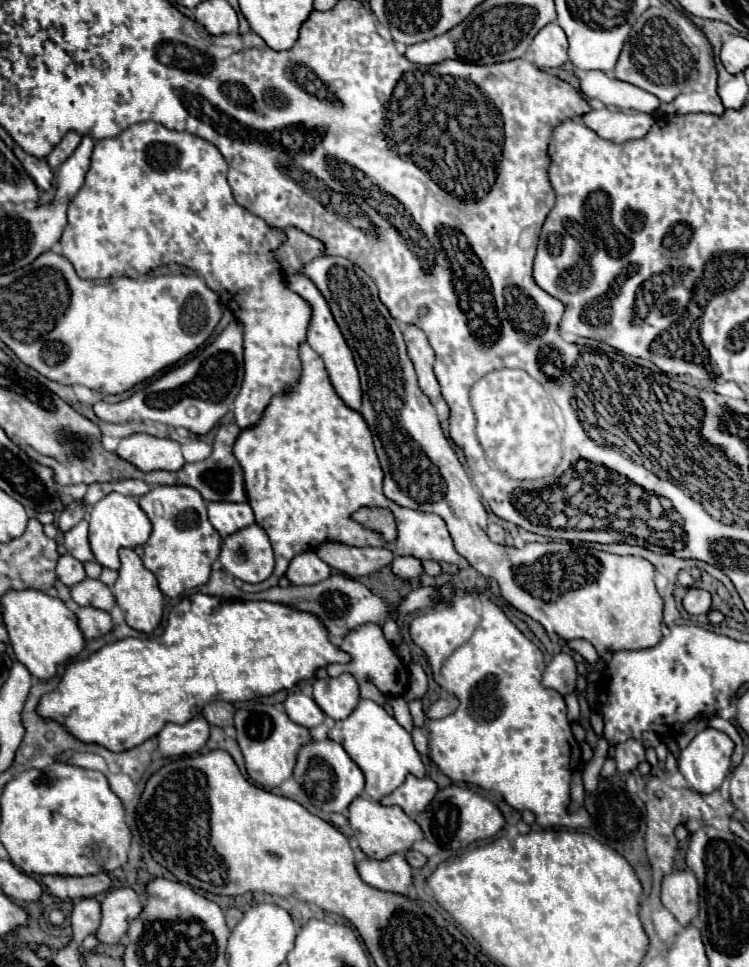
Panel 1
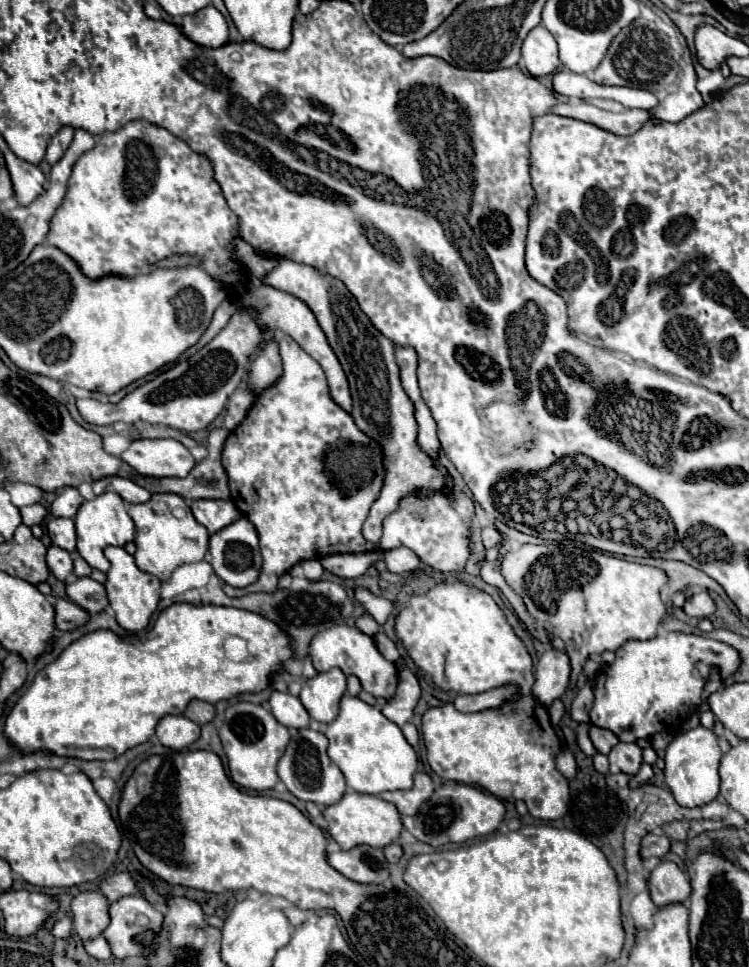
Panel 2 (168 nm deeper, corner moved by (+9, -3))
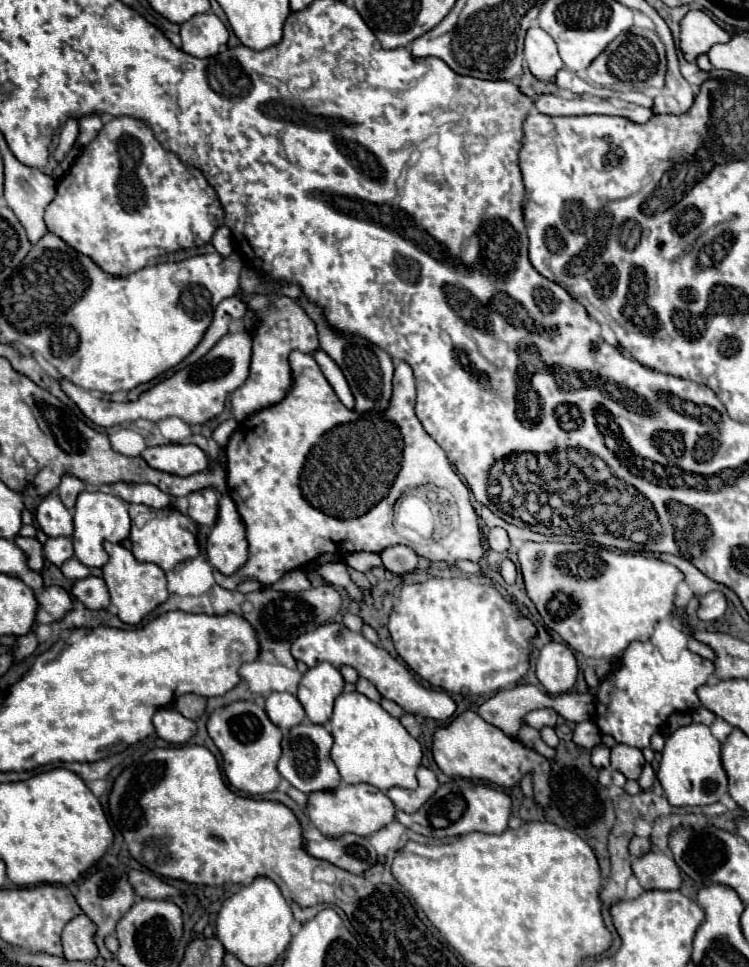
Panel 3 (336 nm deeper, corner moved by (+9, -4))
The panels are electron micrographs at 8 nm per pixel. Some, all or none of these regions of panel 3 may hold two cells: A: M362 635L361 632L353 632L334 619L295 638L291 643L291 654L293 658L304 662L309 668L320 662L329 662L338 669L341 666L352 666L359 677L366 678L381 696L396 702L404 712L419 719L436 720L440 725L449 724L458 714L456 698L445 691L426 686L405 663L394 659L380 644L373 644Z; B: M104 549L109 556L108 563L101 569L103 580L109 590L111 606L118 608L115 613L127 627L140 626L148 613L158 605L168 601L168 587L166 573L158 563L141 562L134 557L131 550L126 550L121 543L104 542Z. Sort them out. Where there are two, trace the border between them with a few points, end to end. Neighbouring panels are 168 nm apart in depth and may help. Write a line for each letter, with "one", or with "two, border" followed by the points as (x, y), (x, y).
A: one
B: one

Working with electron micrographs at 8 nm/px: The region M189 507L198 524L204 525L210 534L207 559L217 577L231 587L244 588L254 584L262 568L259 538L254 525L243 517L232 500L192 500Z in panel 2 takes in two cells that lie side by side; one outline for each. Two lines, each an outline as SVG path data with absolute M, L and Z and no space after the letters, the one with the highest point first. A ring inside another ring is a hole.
M192 500L189 507L198 524L204 525L209 534L233 525L242 515L232 500Z
M241 515L233 525L228 525L225 529L210 534L207 559L217 577L231 587L244 588L254 584L260 577L262 568L259 538L254 525L251 525L250 521Z

